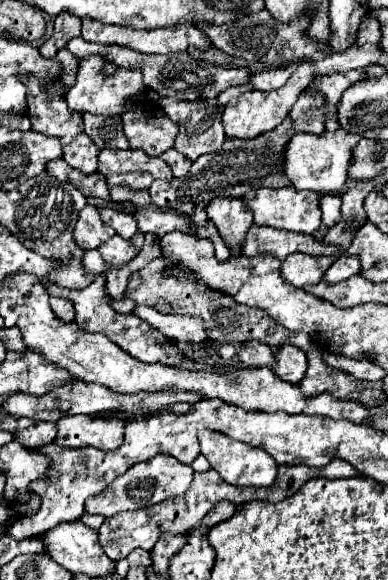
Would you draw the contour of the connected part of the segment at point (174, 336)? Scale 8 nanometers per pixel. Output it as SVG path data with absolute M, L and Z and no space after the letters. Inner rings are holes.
M137 306L135 316L163 332L169 340L173 342L205 342L207 334L203 328L203 322L195 316L171 316L171 314L161 314L151 306Z

